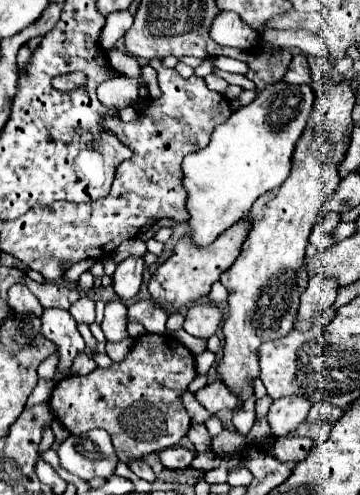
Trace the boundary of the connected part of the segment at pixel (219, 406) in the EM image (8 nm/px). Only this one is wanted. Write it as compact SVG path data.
M214 381L214 383L206 385L204 389L200 389L196 393L196 399L210 413L218 413L218 411L224 411L224 409L234 409L236 403L238 403L238 395L230 393L226 383L220 383L220 381Z

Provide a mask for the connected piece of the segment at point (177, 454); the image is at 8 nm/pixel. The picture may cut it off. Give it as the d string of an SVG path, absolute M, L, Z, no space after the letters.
M168 447L166 451L160 451L162 465L172 465L172 467L188 467L194 457L196 451L188 447Z

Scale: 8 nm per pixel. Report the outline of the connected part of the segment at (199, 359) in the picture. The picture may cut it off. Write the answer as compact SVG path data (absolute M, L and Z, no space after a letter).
M208 350L195 357L196 370L198 374L206 375L215 362L215 354Z

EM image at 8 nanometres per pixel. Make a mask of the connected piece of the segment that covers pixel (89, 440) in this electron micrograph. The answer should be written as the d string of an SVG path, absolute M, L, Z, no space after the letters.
M94 429L82 435L70 435L58 447L60 463L72 475L80 479L92 477L112 477L118 457L112 447L110 435L102 429Z

